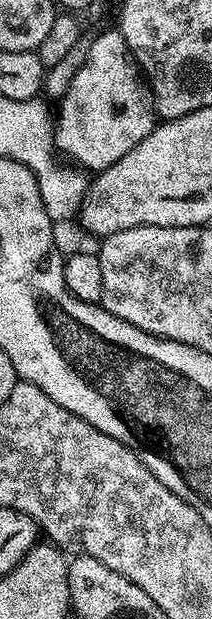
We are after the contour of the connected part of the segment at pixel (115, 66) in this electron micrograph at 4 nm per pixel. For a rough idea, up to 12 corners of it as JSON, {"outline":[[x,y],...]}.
{"outline":[[120,30],[101,31],[59,102],[53,142],[89,173],[155,126]]}

